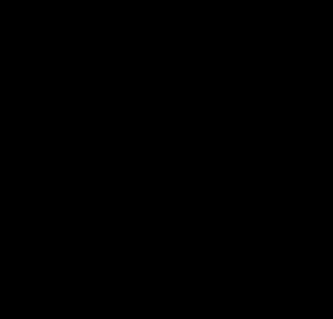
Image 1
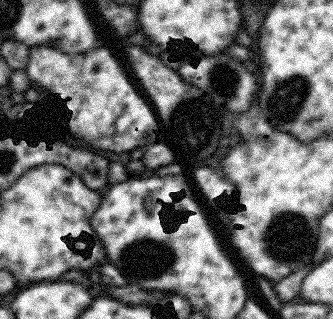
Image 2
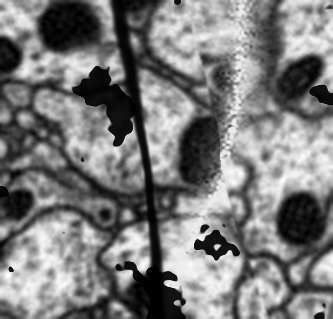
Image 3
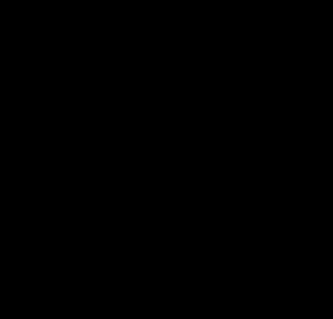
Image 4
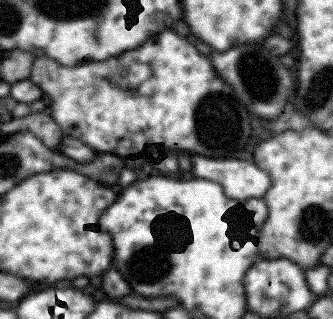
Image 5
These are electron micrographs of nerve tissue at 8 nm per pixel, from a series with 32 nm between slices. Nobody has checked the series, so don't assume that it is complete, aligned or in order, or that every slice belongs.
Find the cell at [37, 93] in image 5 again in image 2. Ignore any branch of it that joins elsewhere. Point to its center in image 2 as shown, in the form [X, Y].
[20, 84]

